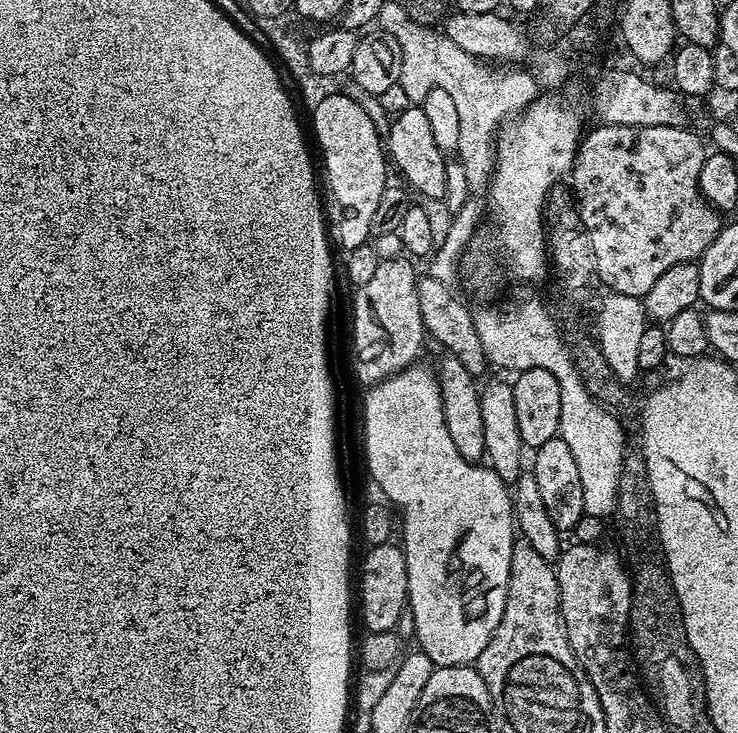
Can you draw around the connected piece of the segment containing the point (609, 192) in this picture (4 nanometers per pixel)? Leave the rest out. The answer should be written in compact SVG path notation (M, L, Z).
M600 124L596 126L593 132L585 131L583 133L580 149L577 150L576 157L572 163L570 187L574 193L576 207L580 209L582 226L586 230L586 234L590 238L590 246L594 250L596 275L599 283L601 285L604 283L605 289L609 293L642 298L648 293L650 286L654 286L654 282L658 282L658 278L662 278L662 274L666 274L666 270L670 270L670 266L699 261L700 257L710 246L710 242L714 242L714 238L720 233L722 227L721 213L717 212L709 204L707 198L700 193L700 183L698 182L698 174L702 170L706 147L704 148L703 142L690 129L691 127L688 126L682 128L675 128L674 126L631 128L630 126L618 126L617 124Z

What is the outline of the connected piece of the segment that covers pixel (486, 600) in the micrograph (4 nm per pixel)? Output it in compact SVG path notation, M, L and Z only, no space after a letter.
M412 362L407 367L393 373L392 376L387 376L377 384L371 385L365 392L368 393L364 396L364 460L368 463L368 472L372 475L373 482L384 491L383 499L398 513L399 523L400 520L404 523L402 547L408 575L408 606L412 607L414 612L415 643L420 643L417 644L419 651L425 652L436 668L449 668L459 664L475 665L482 650L486 650L486 642L490 642L490 638L502 618L502 610L506 606L506 590L510 582L510 554L514 539L514 517L509 485L499 478L472 480L477 465L473 461L462 458L462 454L458 454L450 434L446 431L440 387L436 381L436 373L431 367L423 368L420 362Z

